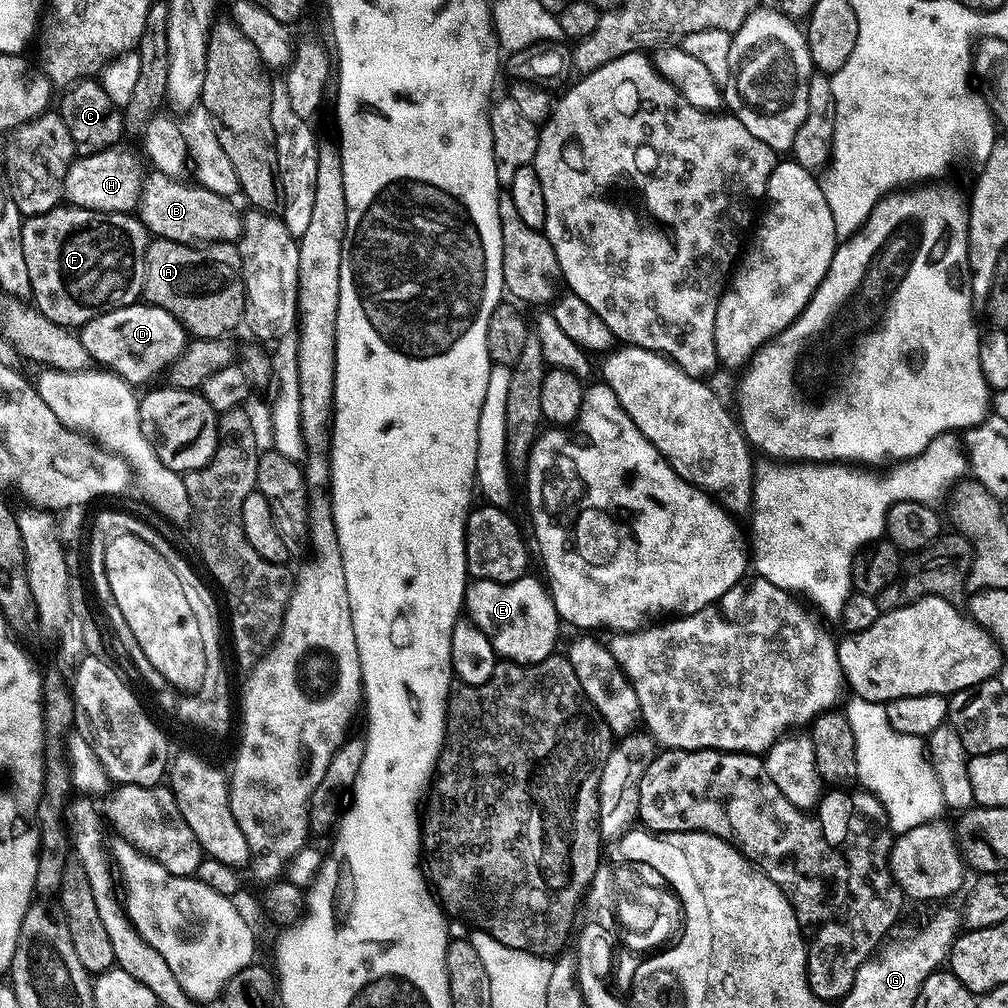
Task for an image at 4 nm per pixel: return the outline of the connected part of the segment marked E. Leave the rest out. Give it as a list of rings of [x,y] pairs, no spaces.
[[[525,574],[509,584],[472,580],[464,589],[464,608],[467,619],[471,620],[474,626],[478,626],[478,630],[482,630],[486,638],[490,638],[490,646],[501,661],[513,664],[537,664],[557,651],[556,635],[559,634],[560,628],[562,629],[562,621],[543,579],[535,580],[532,574]]]

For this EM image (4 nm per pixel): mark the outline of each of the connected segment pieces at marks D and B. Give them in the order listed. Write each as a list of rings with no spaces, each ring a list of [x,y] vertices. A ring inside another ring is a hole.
[[[137,302],[125,308],[110,310],[106,314],[96,316],[90,322],[83,324],[79,329],[78,335],[84,351],[88,353],[93,361],[97,360],[100,363],[97,365],[115,372],[127,384],[133,386],[146,383],[158,372],[163,373],[177,357],[184,353],[184,345],[186,343],[184,327],[166,310],[147,302]]]
[[[149,171],[143,177],[142,191],[139,196],[138,218],[153,237],[162,240],[173,240],[183,244],[227,244],[240,239],[241,209],[232,205],[233,201],[222,194],[214,194],[214,190],[206,190],[195,182],[184,183],[181,179],[172,179],[164,173]]]

